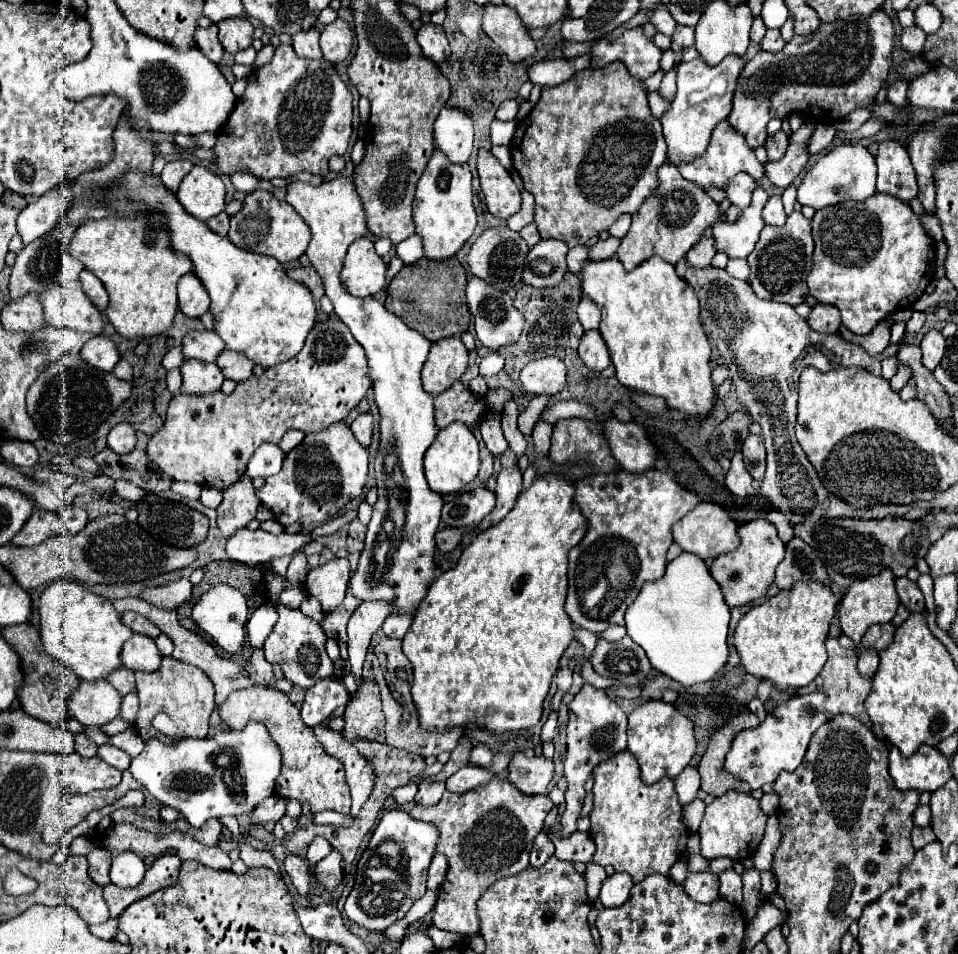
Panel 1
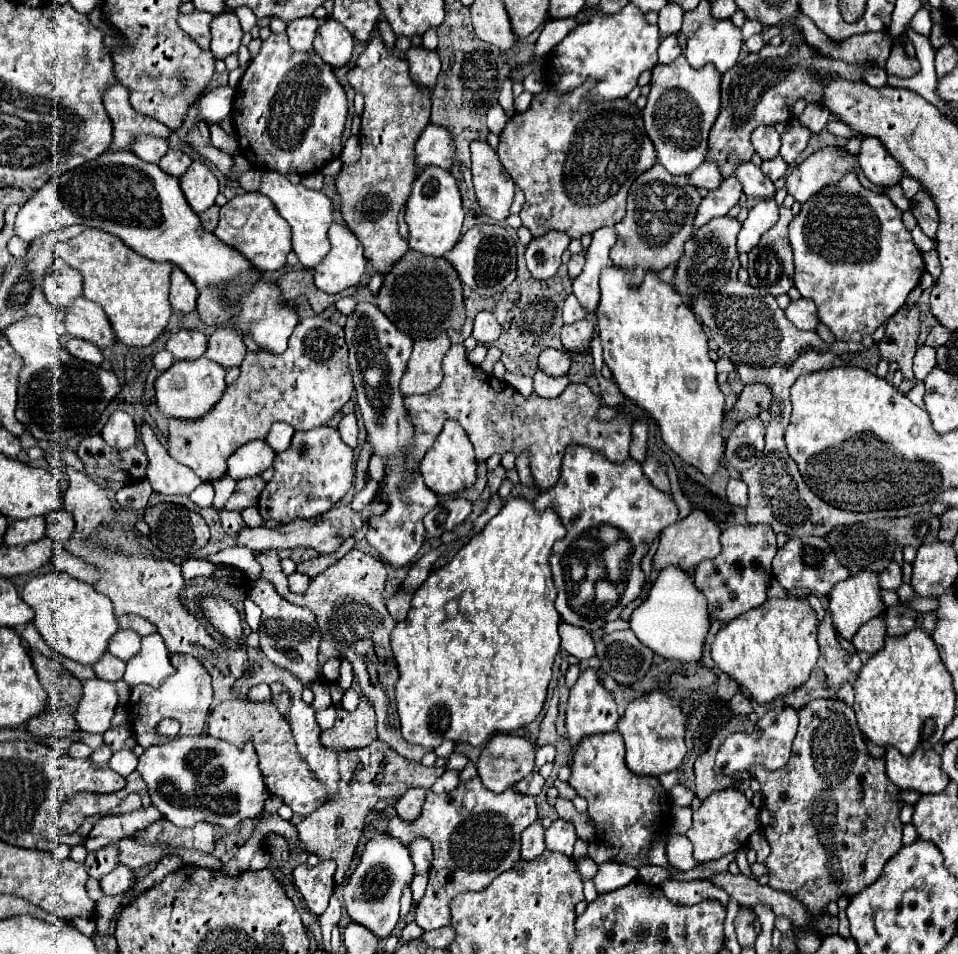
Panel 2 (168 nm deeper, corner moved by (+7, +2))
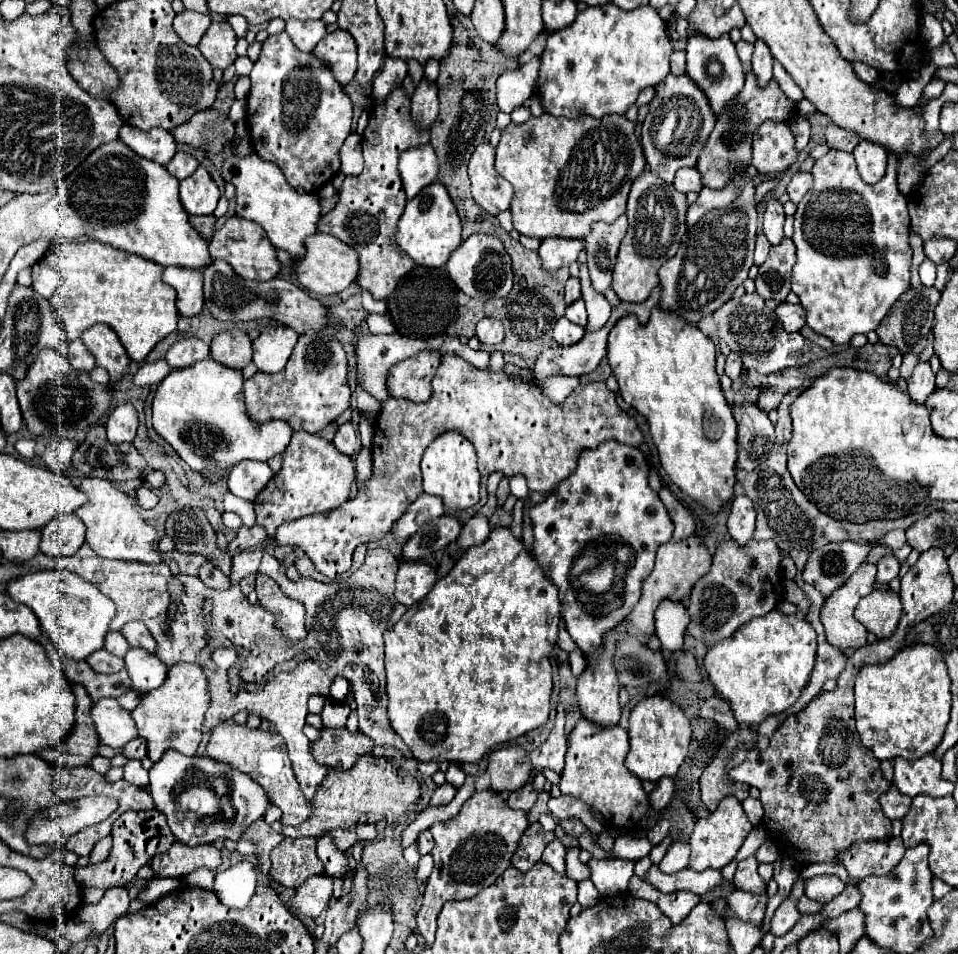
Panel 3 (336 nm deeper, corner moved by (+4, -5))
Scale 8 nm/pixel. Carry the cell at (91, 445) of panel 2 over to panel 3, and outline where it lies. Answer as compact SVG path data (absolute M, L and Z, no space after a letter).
M97 426L75 450L73 468L83 476L125 482L141 478L145 472L145 458L133 444L109 444L105 428Z

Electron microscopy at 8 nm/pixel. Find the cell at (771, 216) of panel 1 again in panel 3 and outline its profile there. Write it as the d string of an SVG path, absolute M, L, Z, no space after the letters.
M759 232L757 238L755 238L755 264L757 264L757 266L763 264L763 260L767 258L769 248L771 248L771 244L769 244L767 236L763 236L763 232Z

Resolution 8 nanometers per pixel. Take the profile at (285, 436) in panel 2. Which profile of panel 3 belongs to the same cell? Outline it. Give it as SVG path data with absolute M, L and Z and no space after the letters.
M211 358L173 370L155 390L153 398L153 428L165 438L173 450L191 466L191 470L203 474L205 482L217 482L215 472L207 472L203 460L211 458L223 468L225 474L241 460L267 462L269 458L283 454L291 442L291 426L283 420L255 424L247 420L243 404L243 376L241 370L227 368Z

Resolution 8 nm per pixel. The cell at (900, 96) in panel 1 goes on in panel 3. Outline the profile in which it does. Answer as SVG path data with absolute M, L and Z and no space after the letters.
M853 62L853 68L855 68L855 74L867 82L867 84L875 84L879 80L879 70L875 70L873 66L869 64L863 64L863 62Z

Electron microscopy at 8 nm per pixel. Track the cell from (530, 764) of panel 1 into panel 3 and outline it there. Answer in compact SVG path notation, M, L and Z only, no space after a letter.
M529 782L529 784L525 784L523 788L511 792L509 798L507 798L507 804L509 804L511 808L515 808L515 810L529 812L529 810L533 808L533 804L537 802L537 796L539 796L539 792L537 792L535 786Z

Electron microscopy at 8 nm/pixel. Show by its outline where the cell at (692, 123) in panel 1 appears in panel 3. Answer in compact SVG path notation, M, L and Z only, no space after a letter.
M667 74L655 86L655 98L651 100L649 114L641 128L641 144L647 156L647 166L665 182L673 182L679 168L697 164L697 158L715 126L715 112L703 90L687 76Z

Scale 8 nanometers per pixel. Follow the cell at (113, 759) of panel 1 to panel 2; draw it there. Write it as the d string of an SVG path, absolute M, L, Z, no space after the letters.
M118 751L112 755L110 763L108 763L116 773L120 773L122 777L128 777L130 773L136 771L138 765L138 757L132 751Z

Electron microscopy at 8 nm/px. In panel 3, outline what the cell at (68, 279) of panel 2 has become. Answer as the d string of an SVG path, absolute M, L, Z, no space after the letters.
M39 260L33 266L33 290L43 298L51 298L61 284L61 276L53 270L51 264Z

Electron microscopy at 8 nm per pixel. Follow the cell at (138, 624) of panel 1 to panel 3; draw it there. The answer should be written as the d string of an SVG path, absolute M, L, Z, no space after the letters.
M131 622L131 624L125 624L121 628L121 634L127 638L127 642L133 646L133 648L145 648L149 652L155 652L157 644L155 644L155 638L151 636L151 632L147 630L147 626L143 622Z

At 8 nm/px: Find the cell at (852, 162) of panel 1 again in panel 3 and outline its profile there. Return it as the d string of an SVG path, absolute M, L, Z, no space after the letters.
M797 172L793 174L791 182L787 184L787 194L793 204L799 204L801 198L811 190L813 186L813 174L811 172Z

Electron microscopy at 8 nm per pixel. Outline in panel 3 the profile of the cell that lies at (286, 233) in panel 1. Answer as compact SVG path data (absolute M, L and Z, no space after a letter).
M231 216L211 238L209 252L213 258L221 258L231 264L231 268L249 280L273 280L279 270L281 262L277 258L277 248L269 244L267 234L263 232L263 226L251 220L243 220L239 216Z

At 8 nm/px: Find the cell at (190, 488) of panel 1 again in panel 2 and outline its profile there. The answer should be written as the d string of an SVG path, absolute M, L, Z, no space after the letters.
M144 423L142 427L142 441L146 445L148 455L148 481L156 493L162 495L188 495L196 489L202 479L186 465L174 461L166 447L156 439L152 429Z

